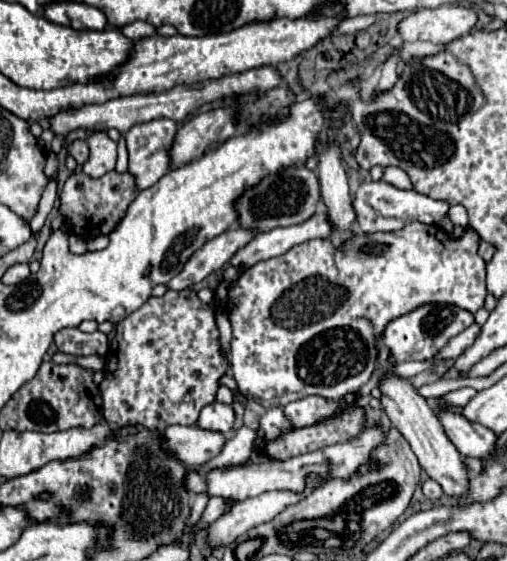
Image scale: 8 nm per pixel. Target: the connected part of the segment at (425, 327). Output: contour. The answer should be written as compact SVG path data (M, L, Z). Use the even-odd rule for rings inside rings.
M423 304L413 312L391 320L385 326L381 342L385 342L385 346L391 348L391 362L431 360L451 338L469 328L473 322L475 318L471 312L461 310L453 304Z

